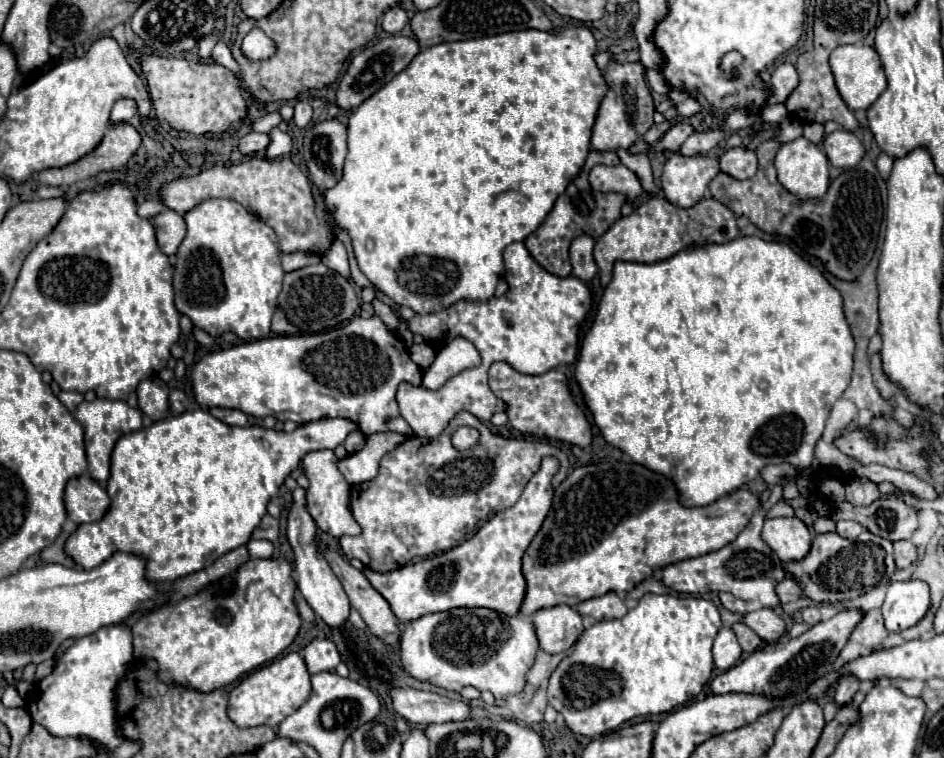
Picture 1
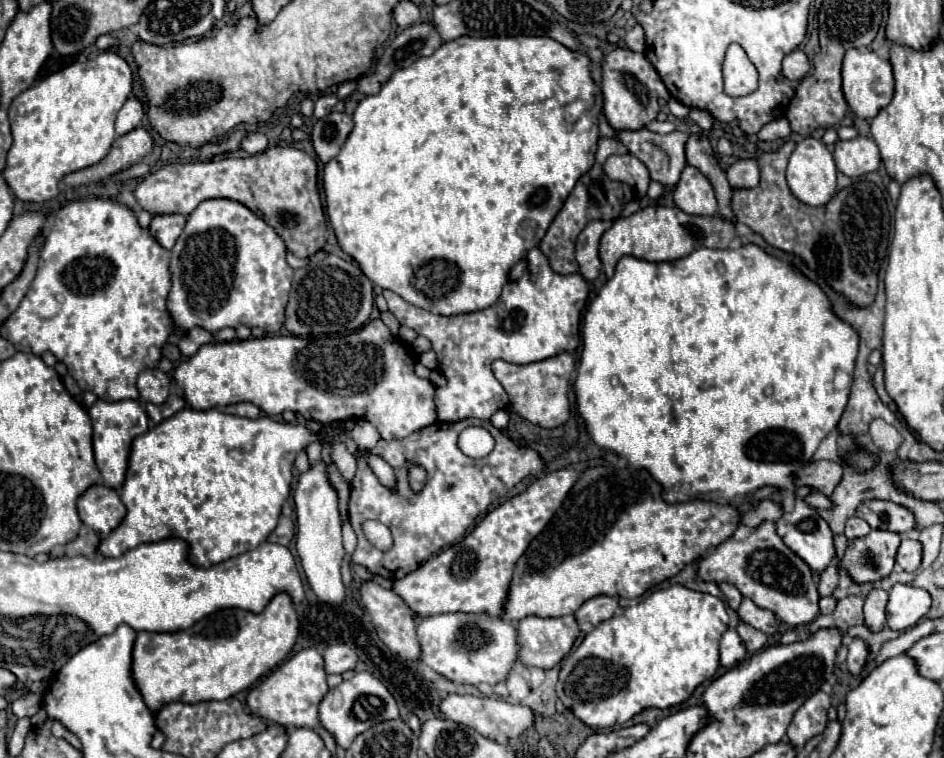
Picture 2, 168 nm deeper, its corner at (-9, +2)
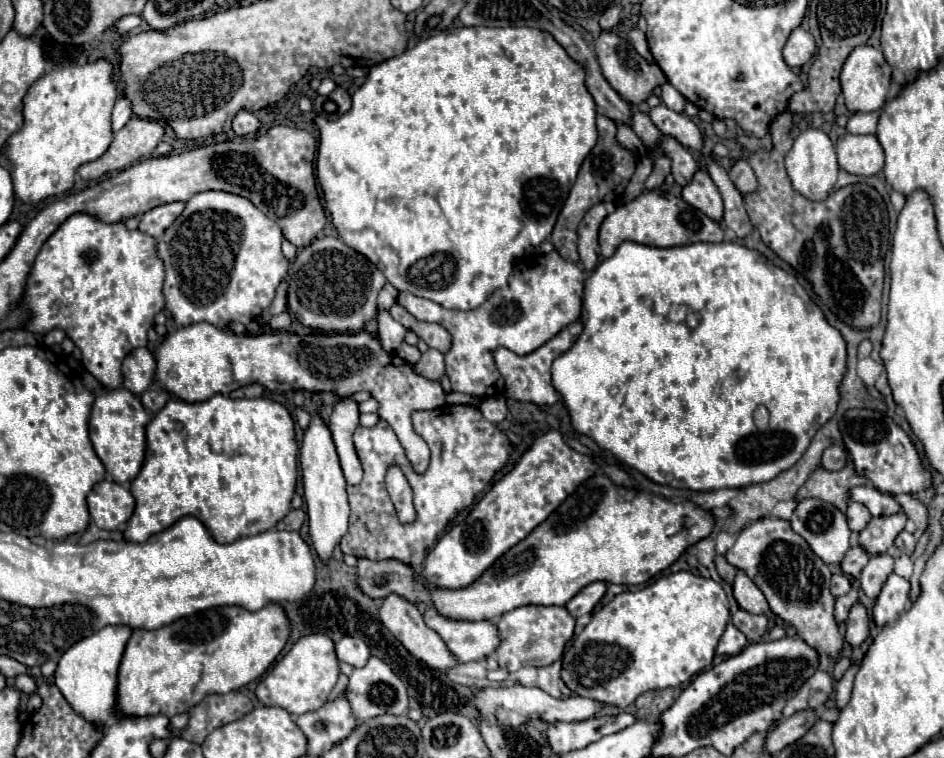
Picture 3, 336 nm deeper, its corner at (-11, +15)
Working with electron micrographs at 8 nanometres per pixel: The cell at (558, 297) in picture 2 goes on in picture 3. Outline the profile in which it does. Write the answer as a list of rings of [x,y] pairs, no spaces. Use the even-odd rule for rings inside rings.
[[[555,250],[541,254],[533,260],[523,260],[515,266],[509,278],[507,292],[495,292],[485,304],[475,310],[459,312],[447,310],[431,300],[413,296],[411,292],[399,292],[397,304],[401,304],[409,314],[423,322],[437,322],[449,330],[453,336],[453,346],[445,354],[447,376],[451,380],[453,392],[471,394],[477,398],[501,396],[503,376],[499,374],[493,352],[495,348],[509,348],[511,352],[525,356],[543,346],[549,338],[561,332],[565,326],[575,322],[581,314],[581,294],[583,294],[583,272],[577,264],[563,260]]]

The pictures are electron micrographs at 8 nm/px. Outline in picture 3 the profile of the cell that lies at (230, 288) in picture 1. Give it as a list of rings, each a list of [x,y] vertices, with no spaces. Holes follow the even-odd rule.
[[[213,190],[195,194],[187,202],[185,210],[177,216],[175,224],[171,224],[171,228],[167,228],[167,232],[157,238],[157,256],[165,264],[165,306],[171,312],[175,324],[189,326],[195,322],[209,322],[217,328],[225,328],[231,322],[253,322],[255,316],[259,316],[271,304],[279,282],[287,276],[289,262],[281,252],[281,242],[281,228],[247,198]]]

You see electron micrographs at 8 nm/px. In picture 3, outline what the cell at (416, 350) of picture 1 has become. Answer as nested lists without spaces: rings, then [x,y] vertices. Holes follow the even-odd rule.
[[[429,348],[421,360],[413,366],[415,372],[427,380],[435,380],[439,382],[445,376],[445,362],[443,362],[443,354],[439,350]]]

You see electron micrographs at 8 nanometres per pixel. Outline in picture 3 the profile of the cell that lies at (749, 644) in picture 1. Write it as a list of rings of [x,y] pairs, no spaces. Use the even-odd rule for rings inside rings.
[[[737,610],[731,616],[731,622],[735,624],[735,628],[739,628],[747,636],[749,642],[759,642],[767,632],[767,618],[749,614],[745,610]]]

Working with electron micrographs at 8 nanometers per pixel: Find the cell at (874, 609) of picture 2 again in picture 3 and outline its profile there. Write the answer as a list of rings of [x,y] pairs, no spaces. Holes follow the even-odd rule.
[[[891,554],[871,556],[867,566],[861,572],[861,590],[869,598],[877,598],[891,572],[893,572],[893,556]]]

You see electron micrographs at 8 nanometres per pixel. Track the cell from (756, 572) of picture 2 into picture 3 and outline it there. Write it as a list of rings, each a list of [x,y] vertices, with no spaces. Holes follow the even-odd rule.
[[[759,518],[747,524],[725,558],[739,570],[743,570],[765,594],[769,608],[775,616],[785,620],[797,630],[797,634],[819,654],[837,658],[843,650],[843,636],[835,622],[835,596],[831,594],[831,570],[815,556],[811,546],[791,530],[787,520]]]

